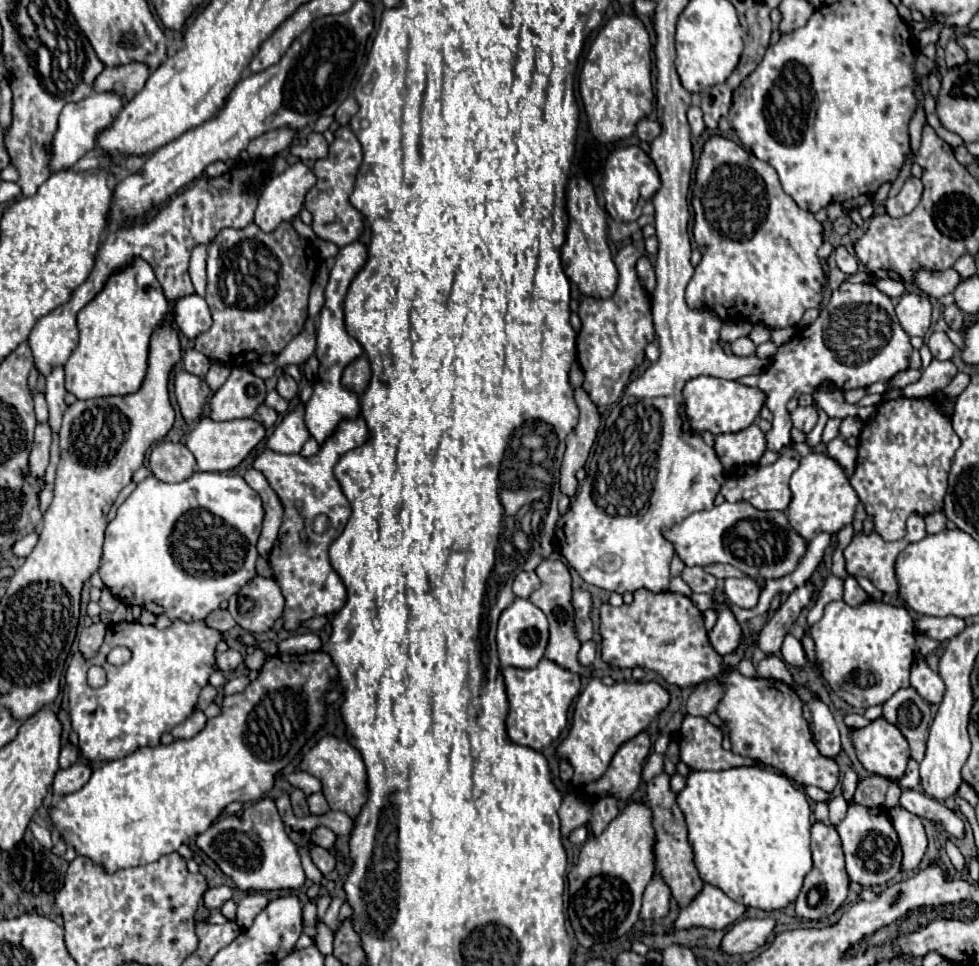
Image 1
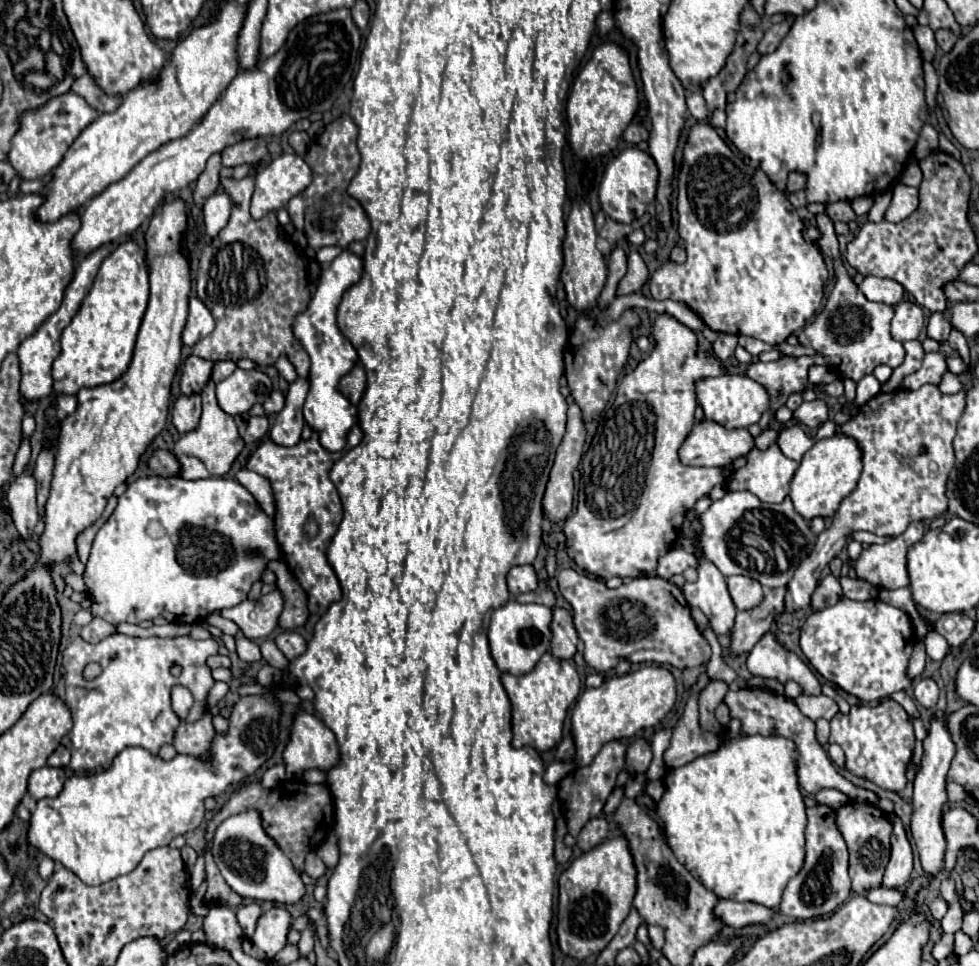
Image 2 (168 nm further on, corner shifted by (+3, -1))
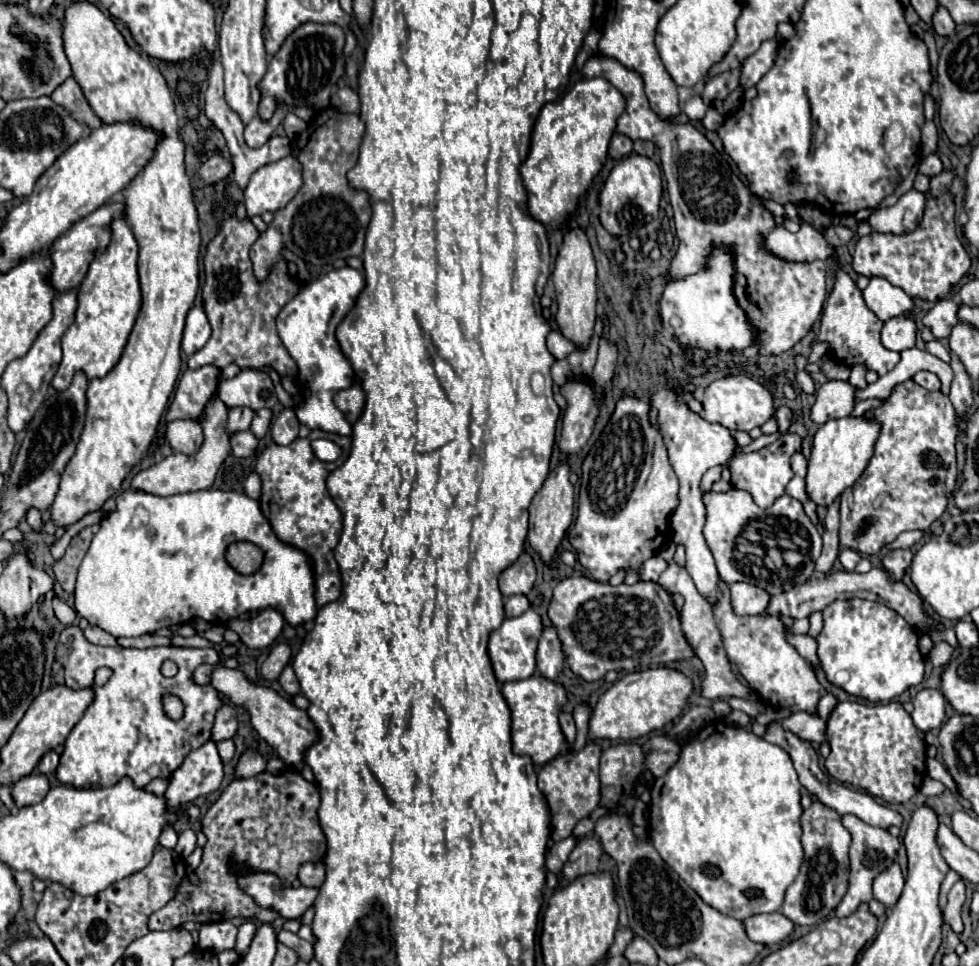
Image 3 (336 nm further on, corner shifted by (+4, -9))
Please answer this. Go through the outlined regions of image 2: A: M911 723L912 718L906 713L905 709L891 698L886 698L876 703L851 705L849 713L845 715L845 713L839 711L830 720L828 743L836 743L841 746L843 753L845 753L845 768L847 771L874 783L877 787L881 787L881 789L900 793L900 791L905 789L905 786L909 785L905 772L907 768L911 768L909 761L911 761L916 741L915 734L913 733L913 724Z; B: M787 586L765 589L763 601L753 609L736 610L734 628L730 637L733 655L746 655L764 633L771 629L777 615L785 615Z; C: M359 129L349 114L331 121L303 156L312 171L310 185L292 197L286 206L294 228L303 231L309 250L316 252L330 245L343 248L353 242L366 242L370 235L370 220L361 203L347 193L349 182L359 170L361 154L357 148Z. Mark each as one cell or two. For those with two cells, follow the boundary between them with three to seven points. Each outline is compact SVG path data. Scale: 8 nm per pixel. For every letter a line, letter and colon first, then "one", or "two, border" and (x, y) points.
A: one
B: one
C: one

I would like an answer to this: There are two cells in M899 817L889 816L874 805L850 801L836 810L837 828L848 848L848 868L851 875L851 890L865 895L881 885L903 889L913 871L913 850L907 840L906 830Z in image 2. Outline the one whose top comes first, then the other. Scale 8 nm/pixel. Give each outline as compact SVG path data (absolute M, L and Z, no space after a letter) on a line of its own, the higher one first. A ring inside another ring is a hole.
M850 801L836 810L837 828L848 848L848 868L851 875L851 890L865 895L872 888L882 885L883 872L890 859L893 825L891 816L874 805Z
M895 815L891 816L891 820L893 825L891 852L883 872L882 885L893 889L903 889L913 871L913 850L907 840L902 820Z

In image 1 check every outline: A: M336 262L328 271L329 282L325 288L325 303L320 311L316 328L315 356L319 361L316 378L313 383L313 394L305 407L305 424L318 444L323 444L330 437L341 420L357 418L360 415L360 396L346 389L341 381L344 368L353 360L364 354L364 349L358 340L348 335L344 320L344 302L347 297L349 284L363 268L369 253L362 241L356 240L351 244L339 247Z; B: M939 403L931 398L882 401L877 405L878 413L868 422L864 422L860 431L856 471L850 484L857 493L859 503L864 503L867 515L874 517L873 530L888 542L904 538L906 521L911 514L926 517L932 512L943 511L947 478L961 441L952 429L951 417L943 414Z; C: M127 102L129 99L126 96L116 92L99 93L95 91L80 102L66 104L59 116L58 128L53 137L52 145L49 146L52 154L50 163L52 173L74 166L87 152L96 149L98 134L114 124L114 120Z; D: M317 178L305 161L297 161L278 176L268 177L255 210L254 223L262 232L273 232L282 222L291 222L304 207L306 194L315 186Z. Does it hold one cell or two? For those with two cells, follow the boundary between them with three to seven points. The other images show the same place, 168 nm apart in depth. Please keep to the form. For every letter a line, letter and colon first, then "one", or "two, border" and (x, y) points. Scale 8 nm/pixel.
A: one
B: one
C: one
D: one

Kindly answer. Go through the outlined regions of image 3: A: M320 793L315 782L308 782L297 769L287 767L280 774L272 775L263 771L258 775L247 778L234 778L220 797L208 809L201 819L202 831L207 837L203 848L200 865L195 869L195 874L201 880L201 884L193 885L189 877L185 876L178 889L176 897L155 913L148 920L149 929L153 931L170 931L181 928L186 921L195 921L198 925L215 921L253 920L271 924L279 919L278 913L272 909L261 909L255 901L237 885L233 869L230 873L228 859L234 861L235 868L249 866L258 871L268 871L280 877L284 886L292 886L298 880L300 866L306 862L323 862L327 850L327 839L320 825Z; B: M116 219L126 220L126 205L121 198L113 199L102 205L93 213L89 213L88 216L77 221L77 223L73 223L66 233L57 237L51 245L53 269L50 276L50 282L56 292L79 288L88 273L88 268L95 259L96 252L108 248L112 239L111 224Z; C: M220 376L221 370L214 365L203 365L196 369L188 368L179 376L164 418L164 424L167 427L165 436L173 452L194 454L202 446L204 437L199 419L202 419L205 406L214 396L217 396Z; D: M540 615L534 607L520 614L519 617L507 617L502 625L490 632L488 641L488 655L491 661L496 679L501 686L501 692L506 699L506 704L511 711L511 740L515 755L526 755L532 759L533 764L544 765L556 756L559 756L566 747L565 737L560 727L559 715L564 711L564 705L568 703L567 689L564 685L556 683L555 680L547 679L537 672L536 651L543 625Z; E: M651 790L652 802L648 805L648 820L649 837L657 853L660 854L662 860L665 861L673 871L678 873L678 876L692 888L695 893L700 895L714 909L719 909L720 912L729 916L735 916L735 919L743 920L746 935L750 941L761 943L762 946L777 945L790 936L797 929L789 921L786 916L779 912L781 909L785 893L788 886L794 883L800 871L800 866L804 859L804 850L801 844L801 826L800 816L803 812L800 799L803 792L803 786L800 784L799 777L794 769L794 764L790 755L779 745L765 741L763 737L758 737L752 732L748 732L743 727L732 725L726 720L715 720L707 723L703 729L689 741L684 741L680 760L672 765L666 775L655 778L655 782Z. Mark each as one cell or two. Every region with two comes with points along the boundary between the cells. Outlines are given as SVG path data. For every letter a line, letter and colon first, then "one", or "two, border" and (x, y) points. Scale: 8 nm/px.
A: one
B: one
C: two, border (198, 420), (195, 418), (177, 418), (170, 420), (166, 424)
D: two, border (536, 672), (526, 678), (511, 680), (500, 685)
E: two, border (778, 912), (759, 912), (742, 919)

